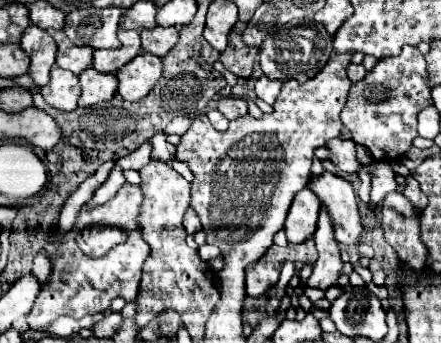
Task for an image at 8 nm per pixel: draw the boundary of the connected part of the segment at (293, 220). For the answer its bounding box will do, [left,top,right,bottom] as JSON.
[284,189,320,243]

